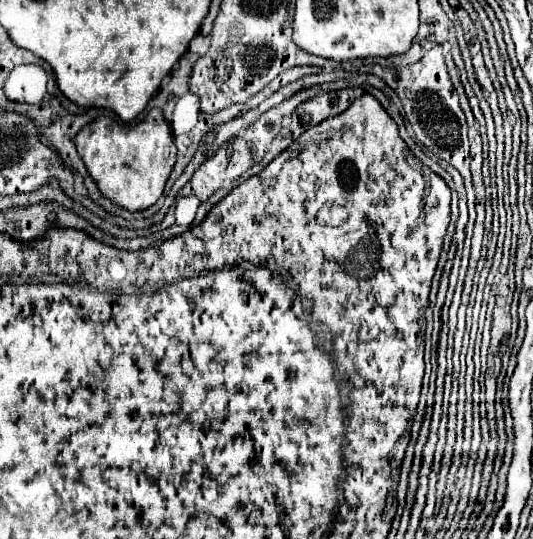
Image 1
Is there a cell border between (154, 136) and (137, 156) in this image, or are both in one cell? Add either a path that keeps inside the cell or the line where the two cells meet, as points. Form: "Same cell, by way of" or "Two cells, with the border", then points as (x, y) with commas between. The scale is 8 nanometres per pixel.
Same cell, by way of (148, 146)

